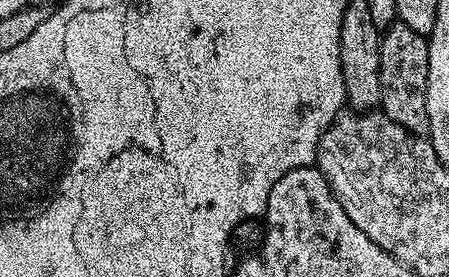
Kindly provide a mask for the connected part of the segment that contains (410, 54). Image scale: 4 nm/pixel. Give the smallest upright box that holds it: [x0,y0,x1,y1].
[379,20,430,135]

